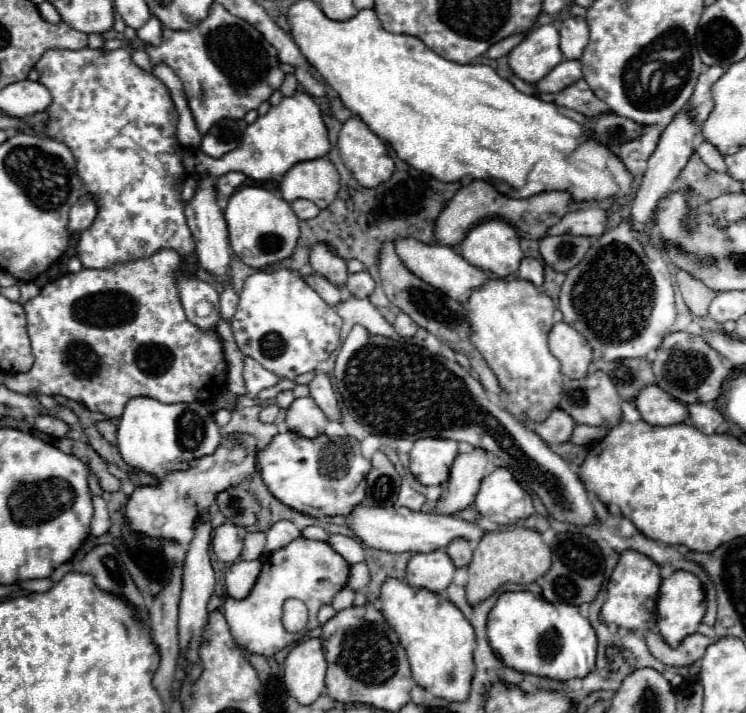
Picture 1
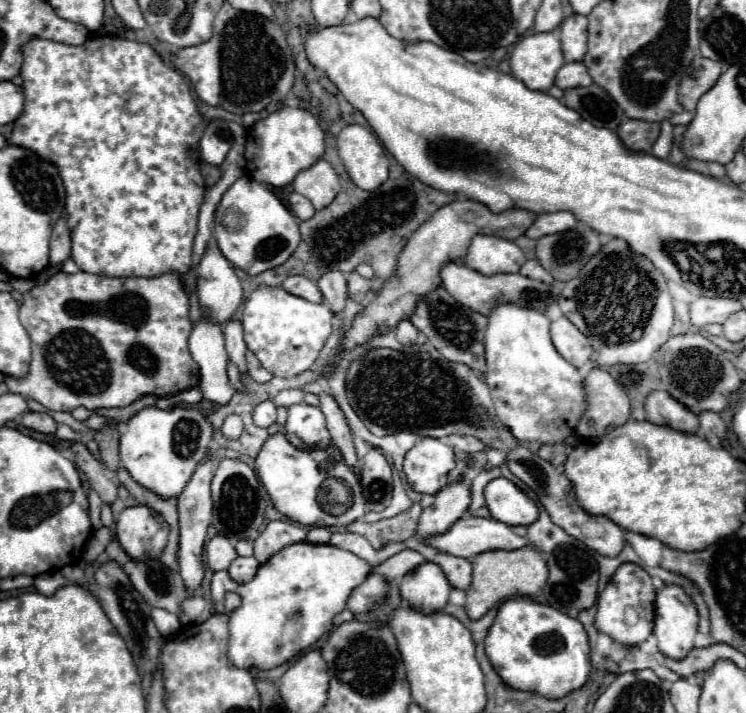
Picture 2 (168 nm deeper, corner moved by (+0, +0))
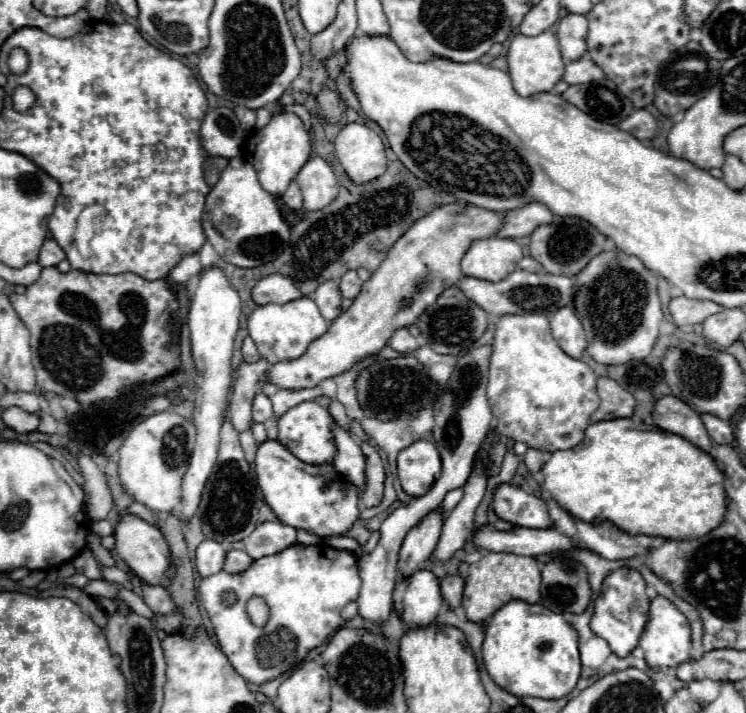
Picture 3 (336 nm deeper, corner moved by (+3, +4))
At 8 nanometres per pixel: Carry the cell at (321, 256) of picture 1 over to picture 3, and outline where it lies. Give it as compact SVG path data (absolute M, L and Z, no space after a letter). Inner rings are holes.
M326 280L322 282L316 292L312 294L314 302L318 304L322 316L326 320L334 320L336 316L340 316L340 304L342 304L342 294L338 288L338 280Z

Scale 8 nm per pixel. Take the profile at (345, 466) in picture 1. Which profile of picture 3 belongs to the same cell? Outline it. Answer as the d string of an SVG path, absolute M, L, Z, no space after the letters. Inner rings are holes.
M266 440L258 446L254 468L258 484L264 492L264 500L280 518L280 522L324 538L344 534L358 520L358 490L352 484L344 484L342 490L336 488L338 484L328 484L342 482L342 476L332 468L332 464L306 464L292 456L292 452L288 452L288 448L284 448L278 440Z

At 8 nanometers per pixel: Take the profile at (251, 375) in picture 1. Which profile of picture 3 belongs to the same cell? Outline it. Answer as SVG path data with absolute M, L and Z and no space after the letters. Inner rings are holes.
M250 336L244 338L242 354L244 354L244 360L246 360L246 362L258 362L258 360L260 360L260 354L258 354L258 350L256 350L256 346L254 346L254 342L252 342Z

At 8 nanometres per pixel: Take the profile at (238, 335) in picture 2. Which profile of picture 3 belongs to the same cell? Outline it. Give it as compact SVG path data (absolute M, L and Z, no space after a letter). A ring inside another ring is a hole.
M260 360L256 364L242 362L236 370L236 382L234 382L234 392L232 392L232 400L230 400L228 420L232 422L232 426L238 432L250 428L250 424L252 424L252 416L250 416L252 400L258 392L258 382L266 374L268 366L270 364L266 360Z

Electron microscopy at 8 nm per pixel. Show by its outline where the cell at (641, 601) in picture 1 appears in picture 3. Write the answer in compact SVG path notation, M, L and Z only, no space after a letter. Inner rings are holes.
M622 566L606 576L602 584L602 592L594 602L594 616L590 620L590 628L594 634L598 634L610 644L614 654L628 656L636 648L644 632L644 626L648 622L648 608L650 608L650 600L646 596L646 582L642 574L636 568Z

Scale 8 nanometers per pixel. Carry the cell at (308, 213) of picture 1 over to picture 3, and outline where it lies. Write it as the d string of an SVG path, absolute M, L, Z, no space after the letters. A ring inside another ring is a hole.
M292 182L292 184L288 186L288 190L282 194L282 200L284 200L284 204L286 204L288 208L292 208L292 210L302 210L302 192L300 192L300 188L298 188L296 182Z

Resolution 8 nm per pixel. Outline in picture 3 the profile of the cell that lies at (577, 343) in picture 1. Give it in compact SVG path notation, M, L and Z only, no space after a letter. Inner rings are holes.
M564 306L552 316L550 328L552 328L554 340L568 356L582 358L586 350L586 332L580 320L576 318L576 312L572 306Z

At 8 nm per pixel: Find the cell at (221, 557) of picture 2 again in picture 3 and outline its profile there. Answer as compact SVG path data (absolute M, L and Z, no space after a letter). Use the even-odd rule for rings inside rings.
M204 540L196 550L196 570L198 570L198 574L204 578L204 576L220 572L222 566L224 566L224 556L226 556L226 550L222 548L220 542Z

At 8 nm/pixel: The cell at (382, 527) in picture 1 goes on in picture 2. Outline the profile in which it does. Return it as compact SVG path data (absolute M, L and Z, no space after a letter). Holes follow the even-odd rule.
M463 518L457 520L443 536L427 540L429 546L459 558L473 558L489 550L519 550L529 546L525 536L513 534L513 530L491 518Z

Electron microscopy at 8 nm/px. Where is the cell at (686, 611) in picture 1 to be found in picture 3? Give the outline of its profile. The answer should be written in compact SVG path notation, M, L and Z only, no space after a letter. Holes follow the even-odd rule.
M656 596L650 604L650 618L646 624L644 634L640 636L640 648L646 654L648 666L660 670L660 668L676 668L678 664L686 662L688 650L690 650L690 622L686 616L678 610L674 602L670 602L664 596Z

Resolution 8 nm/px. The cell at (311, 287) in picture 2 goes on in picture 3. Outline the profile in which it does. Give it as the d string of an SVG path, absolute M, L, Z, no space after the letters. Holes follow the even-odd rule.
M270 274L262 278L252 290L252 298L256 304L268 304L268 302L284 304L300 296L302 292L296 288L294 280L290 276L280 276L280 274Z

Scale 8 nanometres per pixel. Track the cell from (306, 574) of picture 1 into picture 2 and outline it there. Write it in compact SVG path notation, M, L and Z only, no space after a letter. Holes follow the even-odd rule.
M291 544L271 556L265 564L259 566L259 572L255 578L247 584L237 584L229 578L227 572L215 572L211 578L211 600L215 604L217 614L225 612L223 608L223 596L225 592L233 590L241 594L243 604L229 616L229 660L237 668L257 668L257 670L271 670L277 668L291 658L295 658L301 650L313 646L323 634L329 634L333 630L333 618L347 608L347 600L351 592L367 580L371 574L371 566L355 556L353 552L335 548L331 544Z

